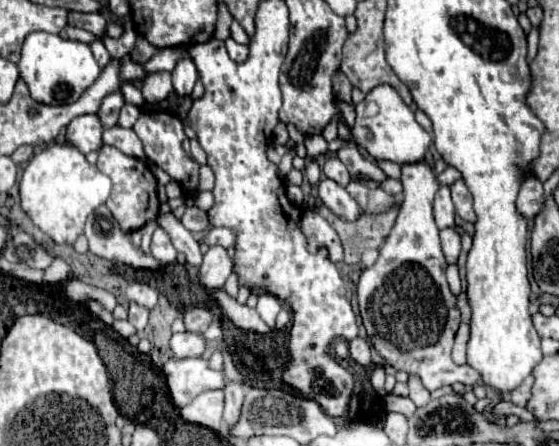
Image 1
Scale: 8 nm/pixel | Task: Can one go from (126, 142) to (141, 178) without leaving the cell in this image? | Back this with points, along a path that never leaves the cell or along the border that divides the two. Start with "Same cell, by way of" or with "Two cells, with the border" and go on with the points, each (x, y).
Two cells, with the border (103, 144), (114, 146), (127, 156), (147, 161)

